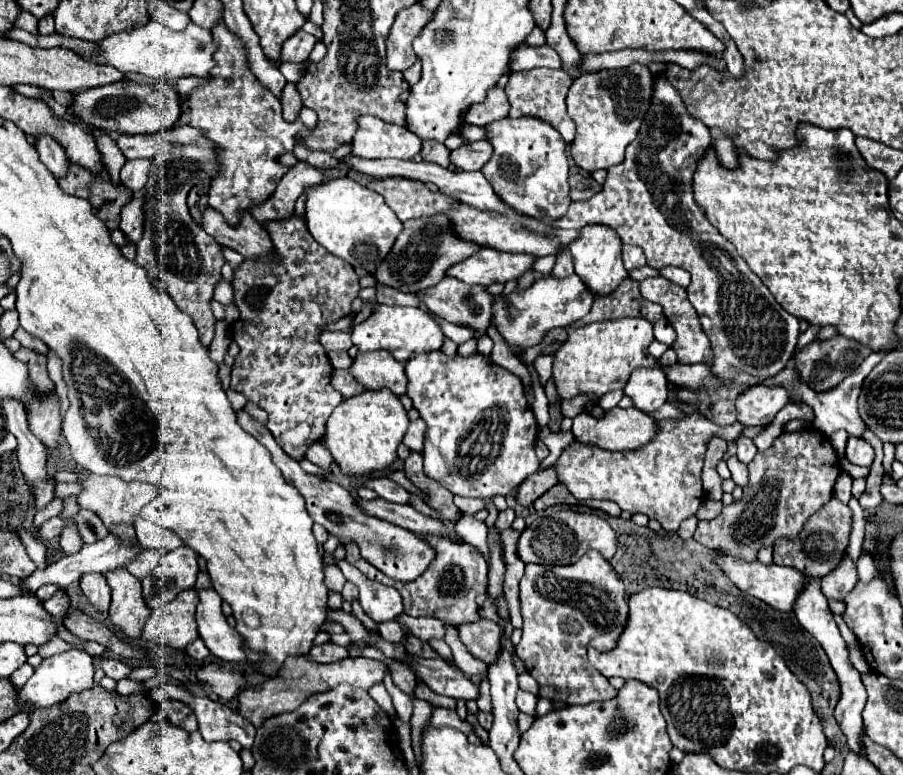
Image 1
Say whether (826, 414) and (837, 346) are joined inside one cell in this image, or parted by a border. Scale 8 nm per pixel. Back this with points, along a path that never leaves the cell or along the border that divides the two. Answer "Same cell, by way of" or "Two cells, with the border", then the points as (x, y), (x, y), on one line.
Two cells, with the border (797, 373), (811, 390), (823, 393), (837, 387), (873, 352)

